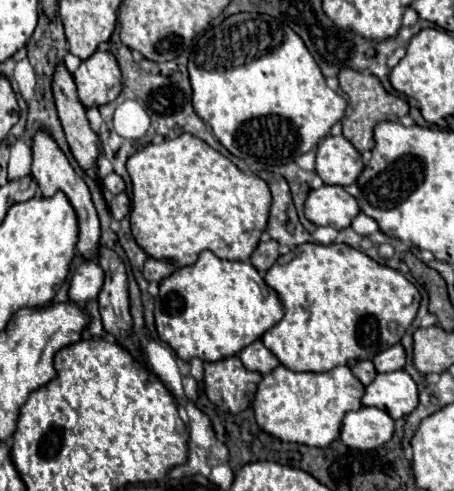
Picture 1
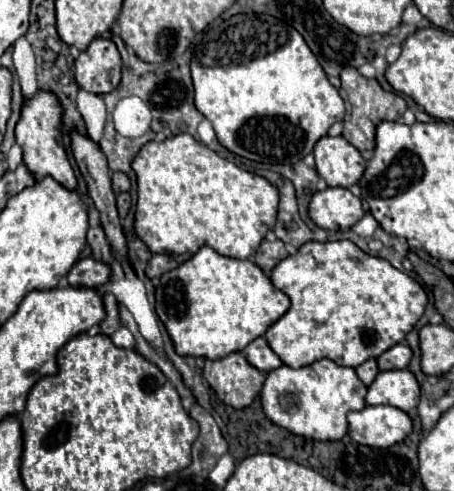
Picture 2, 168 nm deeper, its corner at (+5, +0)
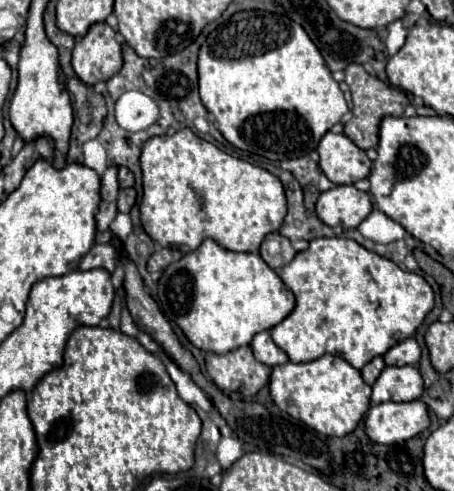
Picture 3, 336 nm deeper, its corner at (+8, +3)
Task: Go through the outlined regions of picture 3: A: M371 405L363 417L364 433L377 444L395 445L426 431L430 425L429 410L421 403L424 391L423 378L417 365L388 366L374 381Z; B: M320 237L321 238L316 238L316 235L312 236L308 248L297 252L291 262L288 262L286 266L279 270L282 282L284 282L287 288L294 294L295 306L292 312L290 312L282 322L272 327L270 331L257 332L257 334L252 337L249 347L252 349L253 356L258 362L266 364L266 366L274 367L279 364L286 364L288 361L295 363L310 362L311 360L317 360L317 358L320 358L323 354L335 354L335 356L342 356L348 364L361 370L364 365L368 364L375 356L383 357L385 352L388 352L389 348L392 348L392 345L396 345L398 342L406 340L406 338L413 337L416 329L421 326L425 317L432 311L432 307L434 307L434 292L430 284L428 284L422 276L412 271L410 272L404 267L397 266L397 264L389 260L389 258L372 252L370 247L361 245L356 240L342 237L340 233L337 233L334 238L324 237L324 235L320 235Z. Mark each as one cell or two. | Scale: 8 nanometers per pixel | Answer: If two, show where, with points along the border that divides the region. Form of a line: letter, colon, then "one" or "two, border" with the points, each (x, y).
A: two, border (418, 399), (412, 401), (388, 400), (371, 405)
B: two, border (269, 331), (271, 340), (289, 360)

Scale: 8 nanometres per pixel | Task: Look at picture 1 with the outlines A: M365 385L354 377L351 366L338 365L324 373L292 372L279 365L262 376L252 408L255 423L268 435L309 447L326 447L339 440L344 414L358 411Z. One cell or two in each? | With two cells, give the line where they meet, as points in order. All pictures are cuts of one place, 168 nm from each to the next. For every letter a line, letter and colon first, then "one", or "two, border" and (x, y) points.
A: one

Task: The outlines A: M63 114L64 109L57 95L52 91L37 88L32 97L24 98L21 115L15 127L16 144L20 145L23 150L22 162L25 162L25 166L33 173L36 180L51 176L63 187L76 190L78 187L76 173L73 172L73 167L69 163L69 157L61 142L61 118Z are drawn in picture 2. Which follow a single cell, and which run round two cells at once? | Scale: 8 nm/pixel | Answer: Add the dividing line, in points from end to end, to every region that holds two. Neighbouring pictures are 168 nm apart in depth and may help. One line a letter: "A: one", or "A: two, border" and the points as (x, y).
A: one

